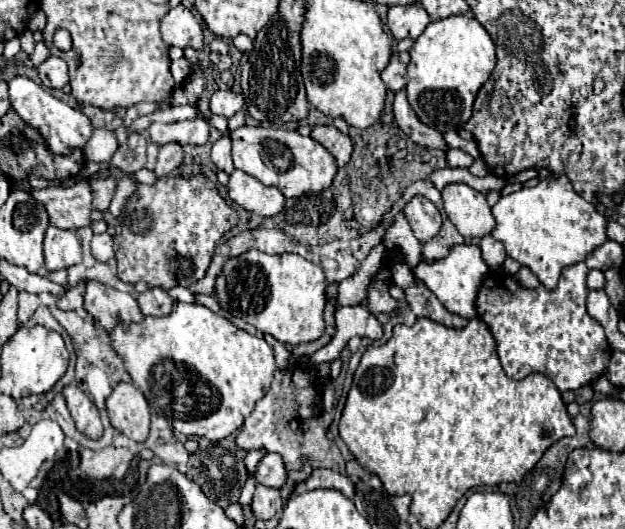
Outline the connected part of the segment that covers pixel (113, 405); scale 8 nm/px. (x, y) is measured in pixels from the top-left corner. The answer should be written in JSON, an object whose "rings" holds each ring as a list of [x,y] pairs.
{"rings":[[[119,382],[107,398],[105,406],[109,422],[119,432],[137,442],[143,442],[147,438],[151,412],[145,396],[131,382]]]}

